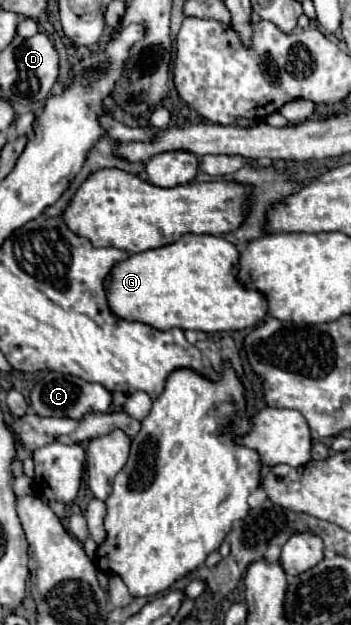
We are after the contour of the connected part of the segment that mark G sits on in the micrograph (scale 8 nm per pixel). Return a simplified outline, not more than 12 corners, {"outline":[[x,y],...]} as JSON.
{"outline":[[187,233],[117,263],[117,317],[161,331],[261,325],[225,237]]}

